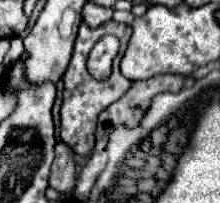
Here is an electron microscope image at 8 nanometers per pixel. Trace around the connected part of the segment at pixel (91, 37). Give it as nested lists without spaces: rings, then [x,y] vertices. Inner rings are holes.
[[[106,22],[98,28],[88,28],[86,24],[80,24],[80,30],[78,30],[78,36],[76,36],[76,42],[74,42],[74,54],[72,54],[72,60],[68,64],[68,70],[64,74],[64,104],[62,104],[62,110],[60,110],[60,116],[62,116],[62,126],[60,126],[60,138],[72,148],[72,152],[80,154],[80,156],[88,156],[90,150],[94,148],[94,132],[96,132],[96,120],[98,120],[98,114],[110,106],[112,102],[116,102],[120,96],[126,94],[126,90],[130,88],[130,80],[124,78],[120,74],[120,58],[126,50],[126,44],[130,40],[130,34],[132,34],[132,28],[126,26],[126,24],[118,24],[118,22]],[[106,34],[114,34],[118,40],[120,40],[120,52],[116,56],[116,62],[112,66],[112,80],[94,80],[88,72],[88,54],[92,50],[92,46]]]

